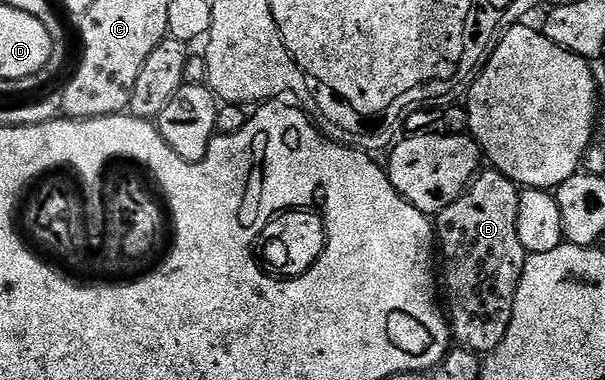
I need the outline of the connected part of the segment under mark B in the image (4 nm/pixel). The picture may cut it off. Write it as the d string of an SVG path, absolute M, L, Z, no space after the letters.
M482 170L466 185L465 192L436 217L436 248L440 253L440 264L442 260L440 284L442 280L442 288L446 291L444 312L448 317L450 334L457 347L475 354L494 352L496 346L504 342L504 334L508 334L516 290L528 255L516 234L519 195L519 185L512 183L504 174Z

